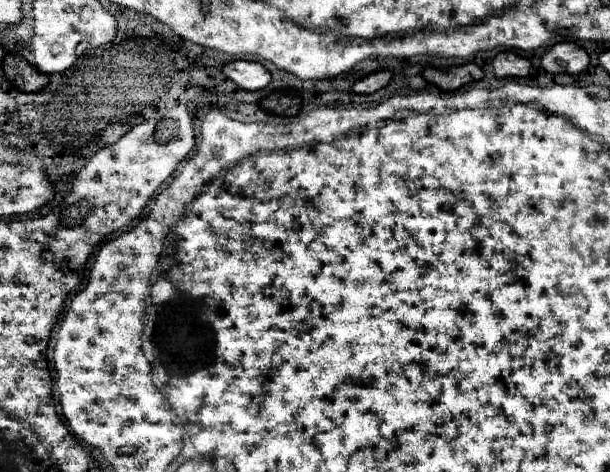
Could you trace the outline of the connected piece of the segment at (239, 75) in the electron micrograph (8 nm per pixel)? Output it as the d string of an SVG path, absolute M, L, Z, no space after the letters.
M236 60L224 66L224 74L244 90L262 90L270 84L270 72L260 62Z

